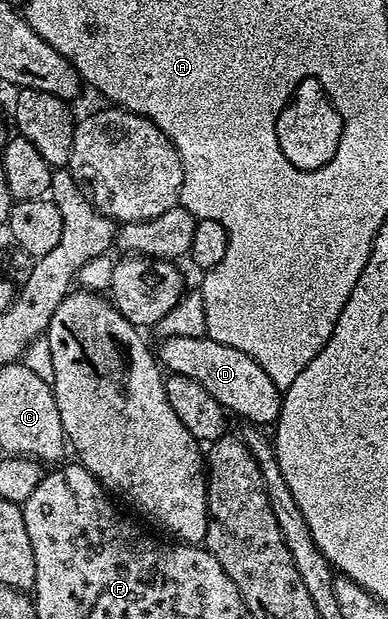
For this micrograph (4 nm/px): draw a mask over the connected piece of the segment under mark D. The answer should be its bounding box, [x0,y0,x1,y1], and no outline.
[158,336,282,425]

